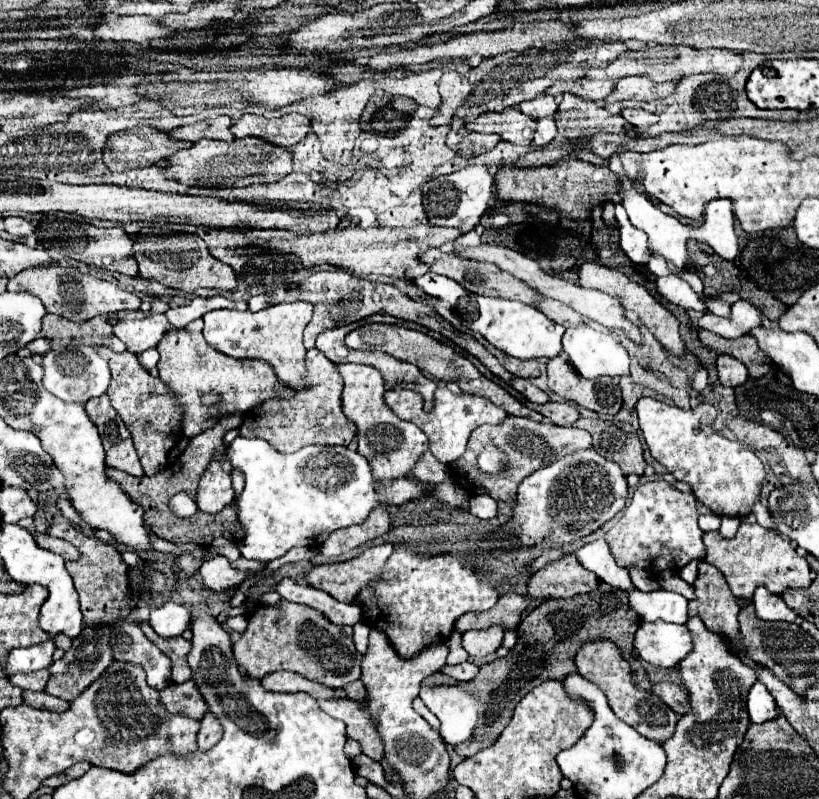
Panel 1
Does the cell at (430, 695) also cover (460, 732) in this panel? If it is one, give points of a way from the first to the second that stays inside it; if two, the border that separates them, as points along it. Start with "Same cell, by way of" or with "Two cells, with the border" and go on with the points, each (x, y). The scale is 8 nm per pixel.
Same cell, by way of (442, 714)

